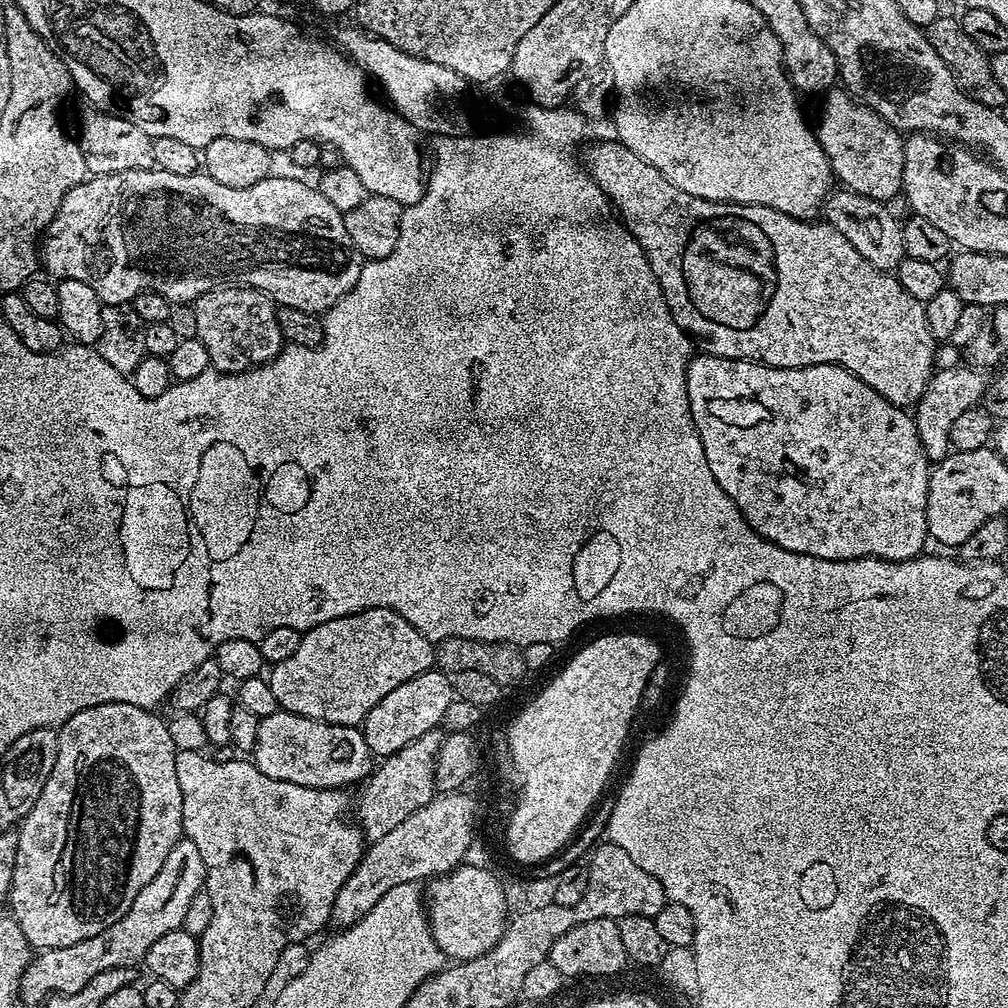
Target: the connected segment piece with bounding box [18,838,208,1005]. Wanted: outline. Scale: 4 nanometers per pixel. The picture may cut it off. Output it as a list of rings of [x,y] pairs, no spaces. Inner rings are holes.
[[[181,838],[170,850],[166,862],[162,862],[162,870],[142,886],[138,898],[134,898],[134,906],[114,922],[114,926],[106,926],[102,934],[94,934],[94,938],[86,938],[82,942],[74,942],[74,946],[62,946],[41,951],[29,963],[27,970],[20,975],[19,996],[25,1005],[40,1004],[53,994],[67,994],[82,990],[90,978],[102,974],[102,970],[115,968],[136,968],[144,959],[154,942],[165,937],[174,930],[184,927],[184,919],[190,911],[190,904],[202,891],[205,891],[208,870],[202,860],[202,853],[194,842]]]

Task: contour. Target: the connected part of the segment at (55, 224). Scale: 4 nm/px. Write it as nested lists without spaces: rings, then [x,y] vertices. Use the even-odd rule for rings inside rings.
[[[155,166],[146,170],[122,170],[118,174],[106,174],[105,176],[92,176],[85,179],[84,183],[74,186],[62,198],[54,218],[48,224],[48,231],[44,233],[38,244],[38,260],[49,277],[57,281],[77,280],[86,282],[94,294],[98,294],[103,305],[131,305],[132,299],[140,292],[157,292],[172,301],[173,305],[191,305],[199,296],[211,292],[227,276],[237,276],[239,283],[261,290],[267,290],[274,294],[275,299],[280,302],[286,301],[287,307],[297,308],[303,312],[323,314],[331,310],[358,282],[358,274],[362,267],[361,257],[350,242],[350,234],[346,234],[344,225],[344,213],[338,211],[326,198],[322,198],[319,187],[303,184],[303,179],[285,176],[283,174],[269,174],[262,182],[254,182],[254,186],[246,186],[242,190],[234,190],[228,186],[222,186],[214,182],[203,171],[197,170],[194,174],[183,176],[182,174],[166,174]],[[284,276],[292,276],[292,284],[296,289],[292,292],[289,300],[284,300],[288,292],[280,288]]]

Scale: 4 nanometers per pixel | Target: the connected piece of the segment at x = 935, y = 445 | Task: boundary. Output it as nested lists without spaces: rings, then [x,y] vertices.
[[[957,366],[937,371],[928,383],[928,388],[914,408],[916,429],[929,461],[939,462],[949,455],[952,439],[952,423],[966,410],[977,407],[986,396],[985,373],[971,366]]]

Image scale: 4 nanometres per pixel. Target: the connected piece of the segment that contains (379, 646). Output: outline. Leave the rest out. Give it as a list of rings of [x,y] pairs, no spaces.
[[[367,608],[358,614],[334,618],[308,629],[300,637],[298,650],[294,650],[286,662],[271,665],[266,679],[283,711],[354,728],[363,725],[366,714],[370,714],[370,710],[374,710],[374,706],[378,706],[394,686],[418,678],[433,664],[433,641],[427,640],[406,618],[389,608]]]

